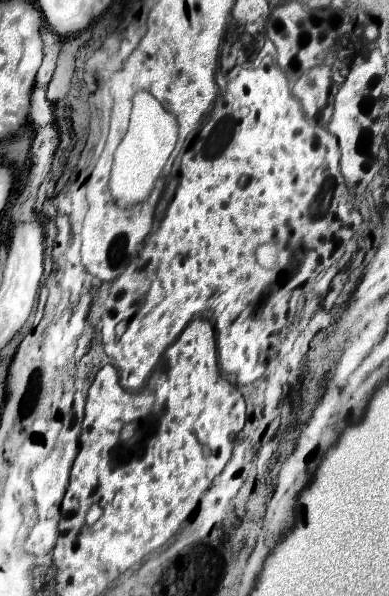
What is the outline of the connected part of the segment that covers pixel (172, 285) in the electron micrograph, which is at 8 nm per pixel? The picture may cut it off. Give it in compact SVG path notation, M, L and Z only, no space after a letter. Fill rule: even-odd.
M265 56L259 68L241 70L237 78L227 84L225 96L237 100L235 110L227 104L221 112L211 114L209 122L205 122L197 138L185 150L173 202L169 204L159 230L145 240L145 246L137 256L137 268L145 270L147 276L149 272L161 276L165 300L161 300L157 308L145 312L145 292L141 292L141 288L133 288L133 284L111 284L109 288L105 314L101 318L101 334L105 354L113 360L125 390L141 390L161 354L195 316L207 310L213 312L219 368L225 374L235 376L237 384L253 384L265 372L267 356L275 346L279 348L287 336L291 290L297 288L297 284L303 284L299 280L303 280L305 274L311 274L313 268L325 270L339 262L347 242L361 226L361 214L353 208L353 198L339 172L337 140L329 136L327 128L305 118L299 100L291 94L289 82L271 56ZM269 242L289 244L289 272L277 274L275 270L259 266L255 250Z

